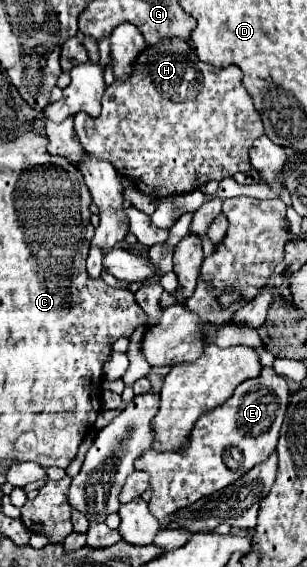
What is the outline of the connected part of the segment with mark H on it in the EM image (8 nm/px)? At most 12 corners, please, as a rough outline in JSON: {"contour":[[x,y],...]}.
{"contour":[[167,39],[75,115],[153,199],[251,169],[239,67]]}

